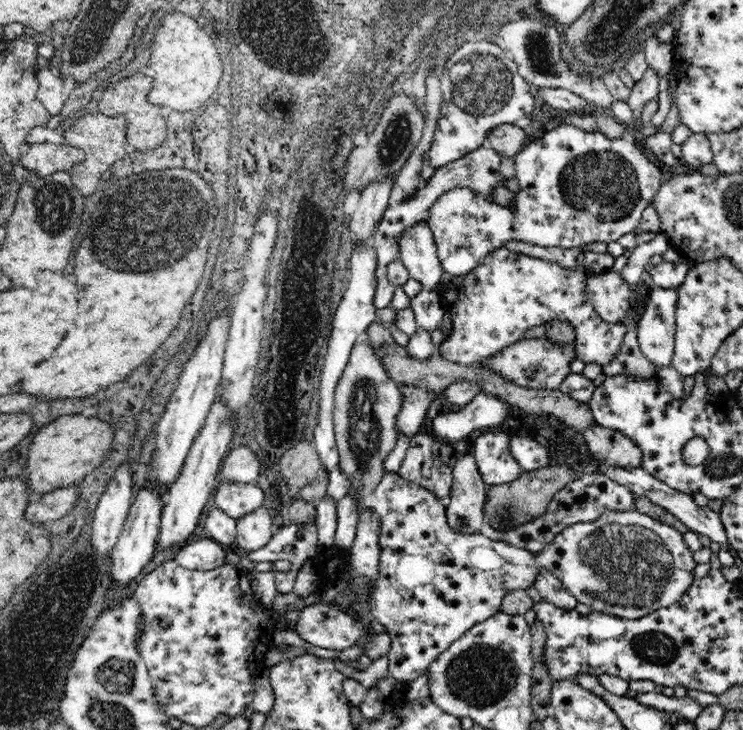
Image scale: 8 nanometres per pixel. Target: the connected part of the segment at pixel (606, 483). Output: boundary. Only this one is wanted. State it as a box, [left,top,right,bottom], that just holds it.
[494,473,635,553]

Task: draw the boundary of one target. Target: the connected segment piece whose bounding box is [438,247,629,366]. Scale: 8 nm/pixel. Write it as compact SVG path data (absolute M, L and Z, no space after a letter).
M506 247L493 250L471 273L462 277L448 277L447 288L441 292L441 295L447 312L450 313L452 328L447 337L444 335L438 352L448 361L462 365L478 365L496 356L506 346L524 339L524 332L530 330L530 327L540 326L556 318L562 322L569 322L574 327L574 343L578 359L583 360L585 364L592 362L600 366L607 365L620 352L624 334L629 328L624 324L607 323L594 309L584 289L590 274L592 270L586 267L566 269L555 262L534 259L522 253L512 252Z

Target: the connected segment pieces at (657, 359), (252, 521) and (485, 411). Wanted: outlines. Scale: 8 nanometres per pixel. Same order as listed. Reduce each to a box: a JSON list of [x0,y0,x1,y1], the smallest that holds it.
[[636,286,677,367],[234,506,273,553],[431,393,510,443]]

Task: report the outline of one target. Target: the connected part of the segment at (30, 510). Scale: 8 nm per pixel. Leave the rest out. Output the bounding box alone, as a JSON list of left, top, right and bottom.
[24,485,78,522]

